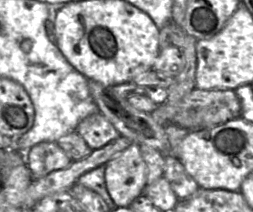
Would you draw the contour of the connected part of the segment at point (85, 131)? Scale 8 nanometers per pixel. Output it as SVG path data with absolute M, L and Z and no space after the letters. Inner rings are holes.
M100 111L84 118L76 131L92 150L106 146L120 136L120 133Z

